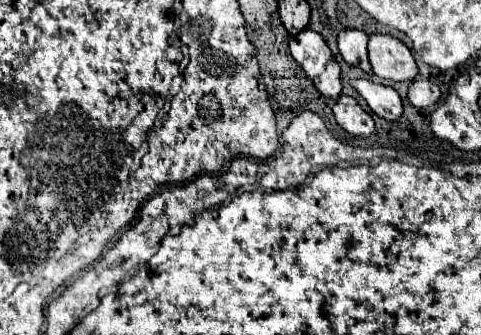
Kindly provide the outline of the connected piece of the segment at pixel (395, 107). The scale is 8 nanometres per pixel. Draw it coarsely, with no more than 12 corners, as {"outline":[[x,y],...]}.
{"outline":[[368,79],[352,81],[370,109],[396,121],[402,99],[392,87]]}

